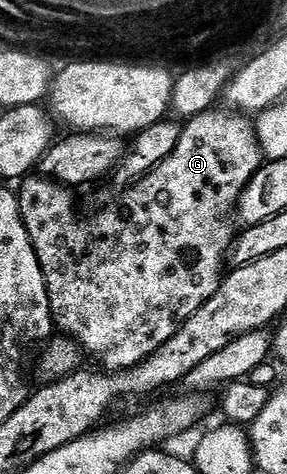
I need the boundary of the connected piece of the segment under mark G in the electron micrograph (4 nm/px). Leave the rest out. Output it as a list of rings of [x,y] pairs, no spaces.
[[[210,108],[195,117],[188,119],[184,123],[184,130],[179,136],[179,142],[175,144],[174,151],[171,152],[153,170],[146,172],[137,181],[126,185],[125,190],[118,198],[113,199],[103,210],[84,210],[77,203],[77,198],[68,185],[54,181],[51,178],[42,176],[29,176],[20,183],[21,190],[16,191],[17,203],[21,209],[21,219],[27,228],[27,236],[35,248],[35,256],[39,260],[39,268],[45,277],[45,287],[49,297],[49,312],[53,316],[54,327],[62,335],[71,336],[73,341],[80,344],[86,351],[98,354],[106,362],[110,371],[129,370],[132,366],[137,366],[147,356],[153,354],[175,336],[175,332],[211,296],[215,296],[217,289],[221,287],[223,281],[223,271],[227,266],[227,255],[235,241],[235,229],[233,230],[233,218],[235,222],[235,211],[241,201],[241,193],[245,186],[257,174],[263,165],[263,155],[261,144],[257,139],[257,127],[252,121],[249,122],[244,113],[234,112],[232,109],[217,110]]]

